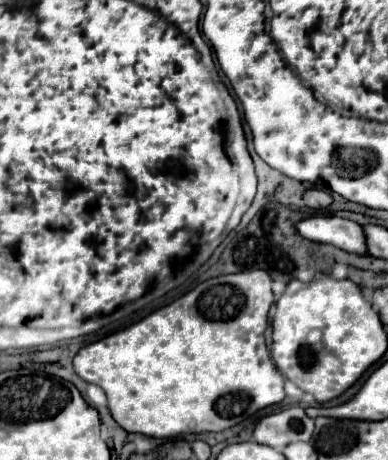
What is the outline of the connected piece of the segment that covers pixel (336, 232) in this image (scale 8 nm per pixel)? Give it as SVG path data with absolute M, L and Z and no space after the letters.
M315 216L301 220L297 224L297 230L301 236L321 242L321 244L331 244L339 250L367 256L365 248L365 232L357 222L345 220L345 218L335 218L335 216Z

